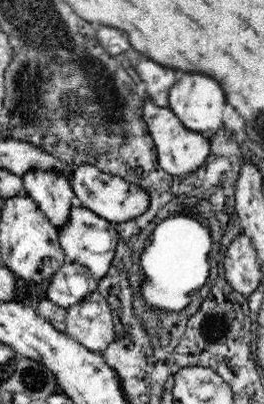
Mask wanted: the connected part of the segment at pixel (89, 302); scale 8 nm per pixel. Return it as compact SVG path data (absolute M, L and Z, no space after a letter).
M91 292L78 304L66 309L69 337L94 352L101 352L113 341L113 319L110 305L99 292Z

